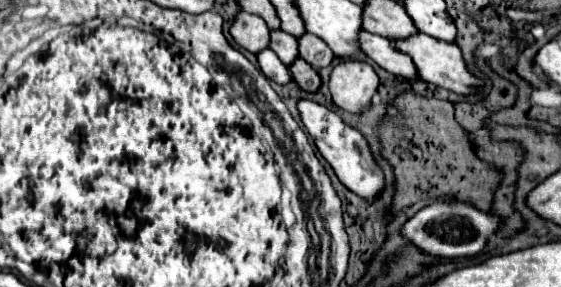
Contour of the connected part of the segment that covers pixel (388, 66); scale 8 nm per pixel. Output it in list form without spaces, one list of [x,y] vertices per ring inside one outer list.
[[[362,31],[360,49],[388,73],[392,73],[396,77],[404,77],[404,79],[418,79],[418,71],[416,71],[412,59],[408,55],[404,55],[402,51],[398,51],[396,47],[392,47],[392,43],[388,39]]]

